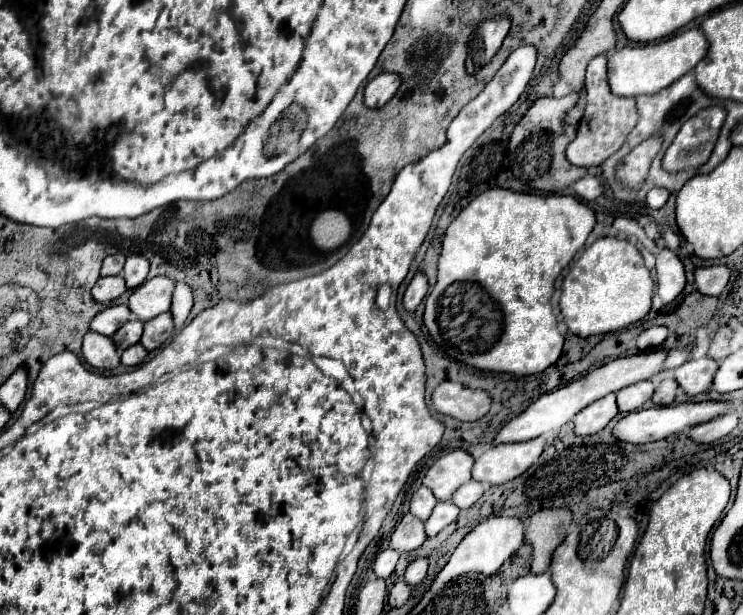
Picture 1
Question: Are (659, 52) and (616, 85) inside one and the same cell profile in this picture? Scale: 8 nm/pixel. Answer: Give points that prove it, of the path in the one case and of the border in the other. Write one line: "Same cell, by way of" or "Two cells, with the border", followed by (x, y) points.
Same cell, by way of (636, 74)

